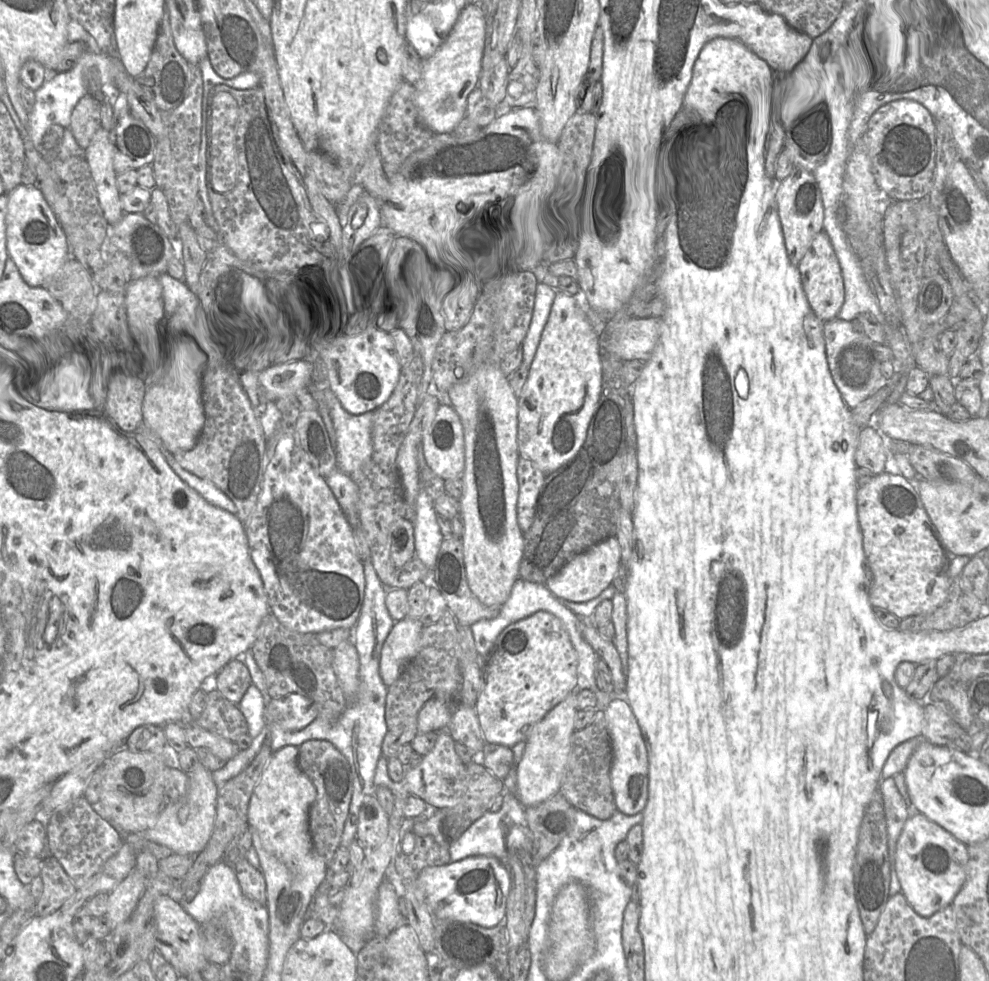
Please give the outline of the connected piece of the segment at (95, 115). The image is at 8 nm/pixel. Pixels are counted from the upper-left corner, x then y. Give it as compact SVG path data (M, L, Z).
M91 94L82 97L71 115L71 130L77 144L86 150L97 129L101 127L102 102Z

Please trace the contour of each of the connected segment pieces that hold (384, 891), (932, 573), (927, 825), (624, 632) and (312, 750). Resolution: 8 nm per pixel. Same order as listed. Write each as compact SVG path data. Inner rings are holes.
M384 879L378 889L374 932L381 936L390 935L396 928L408 924L401 914L398 895L390 881Z
M888 472L875 474L867 484L858 487L856 492L856 506L858 524L863 539L863 552L865 556L865 563L870 576L868 595L872 607L874 609L886 609L895 616L897 616L899 619L904 619L909 616L930 613L937 609L939 606L941 606L948 596L949 588L952 583L952 578L948 576L949 565L955 556L960 555L953 555L948 551L945 544L943 543L943 540L933 526L918 491L918 477L916 477L916 479L908 480L901 474L894 474Z
M922 814L910 815L898 838L892 867L913 910L929 917L951 905L966 880L967 845Z
M616 592L611 599L613 603L611 621L615 628L614 645L619 653L625 677L628 674L628 603L626 592Z
M319 739L308 740L299 746L298 764L316 788L316 798L309 811L309 831L314 849L329 863L341 846L341 838L352 799L353 776L350 764L347 758L331 742Z

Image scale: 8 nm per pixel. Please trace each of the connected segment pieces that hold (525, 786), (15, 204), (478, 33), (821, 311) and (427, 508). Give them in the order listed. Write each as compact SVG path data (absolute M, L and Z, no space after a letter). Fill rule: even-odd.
M578 690L571 692L546 716L535 724L525 740L525 749L516 768L515 795L524 807L542 803L560 791L570 753L570 742L575 731L574 722Z
M20 184L8 195L6 241L9 258L31 287L44 287L70 258L66 234L37 185Z
M473 4L467 5L461 11L457 22L455 23L450 34L445 38L441 46L436 50L436 52L431 57L422 60L421 76L419 80L413 85L415 105L417 107L419 119L421 120L422 124L434 134L452 133L454 129L458 126L458 124L465 117L468 96L478 86L479 78L482 72L482 58L484 53L485 38L486 38L486 16L484 16L484 14L480 11L480 9L477 8L475 5Z
M824 231L813 239L797 267L804 294L813 313L824 322L836 318L845 300L845 286L840 263Z
M420 487L414 505L413 525L415 555L432 573L444 536L438 524L438 514L434 507L434 500L422 487Z

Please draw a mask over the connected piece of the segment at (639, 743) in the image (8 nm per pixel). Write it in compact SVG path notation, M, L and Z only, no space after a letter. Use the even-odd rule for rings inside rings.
M617 697L609 703L605 718L613 750L611 785L616 808L628 816L642 813L649 794L649 757L641 728L625 697Z

